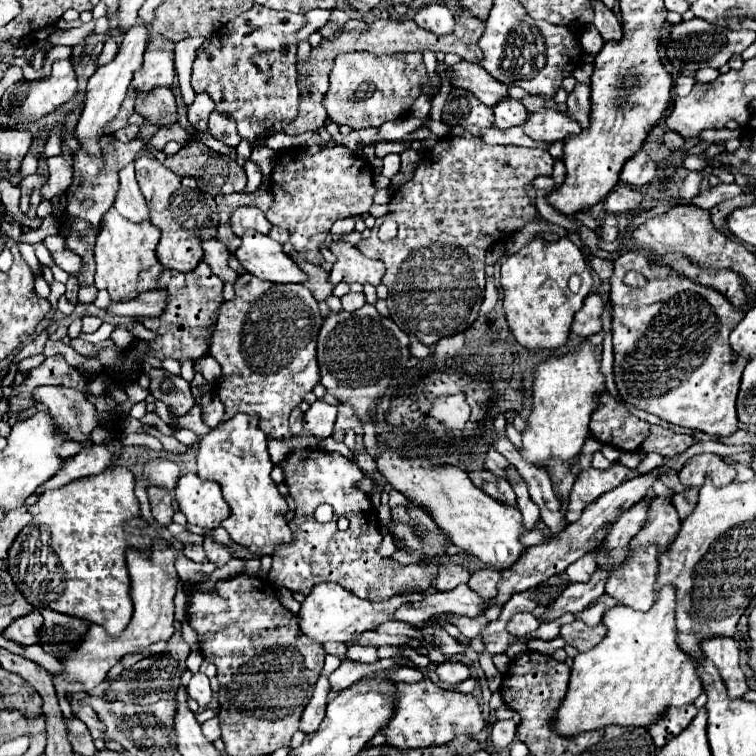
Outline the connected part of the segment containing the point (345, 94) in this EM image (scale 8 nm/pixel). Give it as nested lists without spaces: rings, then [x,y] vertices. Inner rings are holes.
[[[341,53],[335,59],[335,65],[329,75],[325,109],[329,119],[339,125],[349,125],[353,129],[379,127],[385,121],[409,115],[413,101],[421,95],[423,83],[429,83],[429,77],[425,73],[421,53]]]

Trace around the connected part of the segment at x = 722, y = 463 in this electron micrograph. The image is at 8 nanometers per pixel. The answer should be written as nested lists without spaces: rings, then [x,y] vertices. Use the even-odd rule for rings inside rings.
[[[715,453],[695,455],[679,471],[679,479],[687,487],[701,487],[705,481],[705,475],[711,475],[713,483],[717,485],[725,485],[725,483],[731,483],[737,473],[731,461]]]

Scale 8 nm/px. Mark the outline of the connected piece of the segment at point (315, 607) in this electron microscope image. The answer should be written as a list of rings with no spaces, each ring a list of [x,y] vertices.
[[[319,583],[319,585],[315,585],[311,589],[311,593],[301,603],[299,627],[309,639],[313,639],[317,643],[325,643],[325,641],[341,641],[341,643],[345,643],[349,639],[355,639],[363,631],[373,631],[381,623],[393,621],[395,611],[405,601],[407,601],[407,597],[395,595],[391,599],[375,603],[375,601],[369,601],[369,599],[359,599],[355,593],[347,591],[345,587],[341,587],[337,583]]]

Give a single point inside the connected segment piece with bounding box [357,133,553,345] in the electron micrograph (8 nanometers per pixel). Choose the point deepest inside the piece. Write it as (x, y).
(465, 195)

